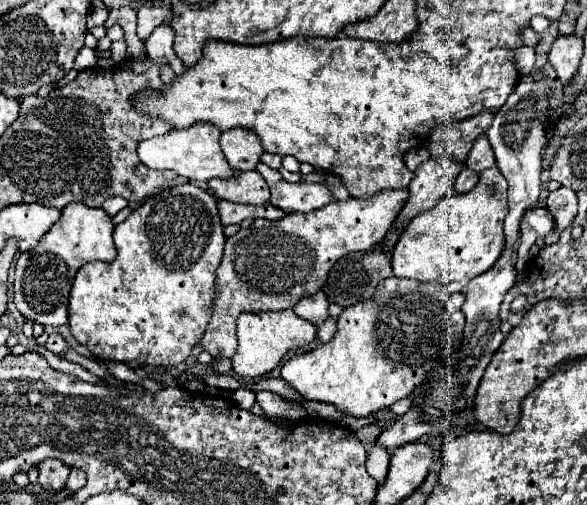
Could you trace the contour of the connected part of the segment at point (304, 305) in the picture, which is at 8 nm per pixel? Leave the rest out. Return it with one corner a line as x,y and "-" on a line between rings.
317,292
313,296
301,298
301,302
293,306
295,314
301,316
301,318
305,318
311,324
321,324
329,316
327,308
329,308
329,302
327,302
327,298
325,298
323,292

